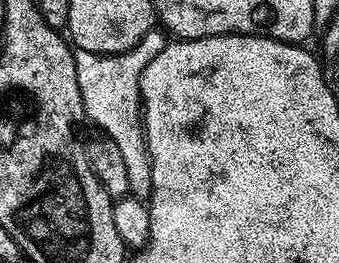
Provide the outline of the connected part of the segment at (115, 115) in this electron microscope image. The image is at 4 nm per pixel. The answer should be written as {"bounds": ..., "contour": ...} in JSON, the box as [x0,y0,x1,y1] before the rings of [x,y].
{"bounds":[73,28,166,200],"contour":[[[154,28],[149,30],[129,51],[123,51],[121,54],[96,54],[73,50],[75,72],[79,80],[79,92],[83,96],[85,118],[93,121],[101,129],[98,131],[104,137],[110,138],[115,148],[119,148],[127,168],[129,194],[142,200],[152,195],[153,181],[151,180],[149,149],[145,143],[143,127],[141,77],[147,64],[151,64],[151,60],[155,60],[155,56],[159,56],[159,52],[163,52],[166,45],[166,35],[160,29]]]}

